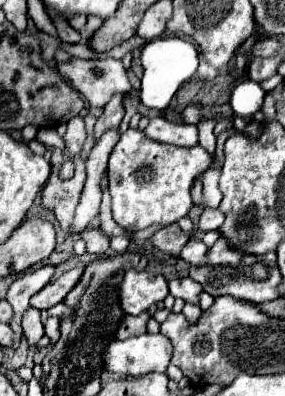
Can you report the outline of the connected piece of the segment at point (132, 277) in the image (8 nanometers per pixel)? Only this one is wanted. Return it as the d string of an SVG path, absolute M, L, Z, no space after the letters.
M126 269L120 283L122 311L128 315L140 315L142 311L158 305L168 295L168 283L162 275L148 271Z

